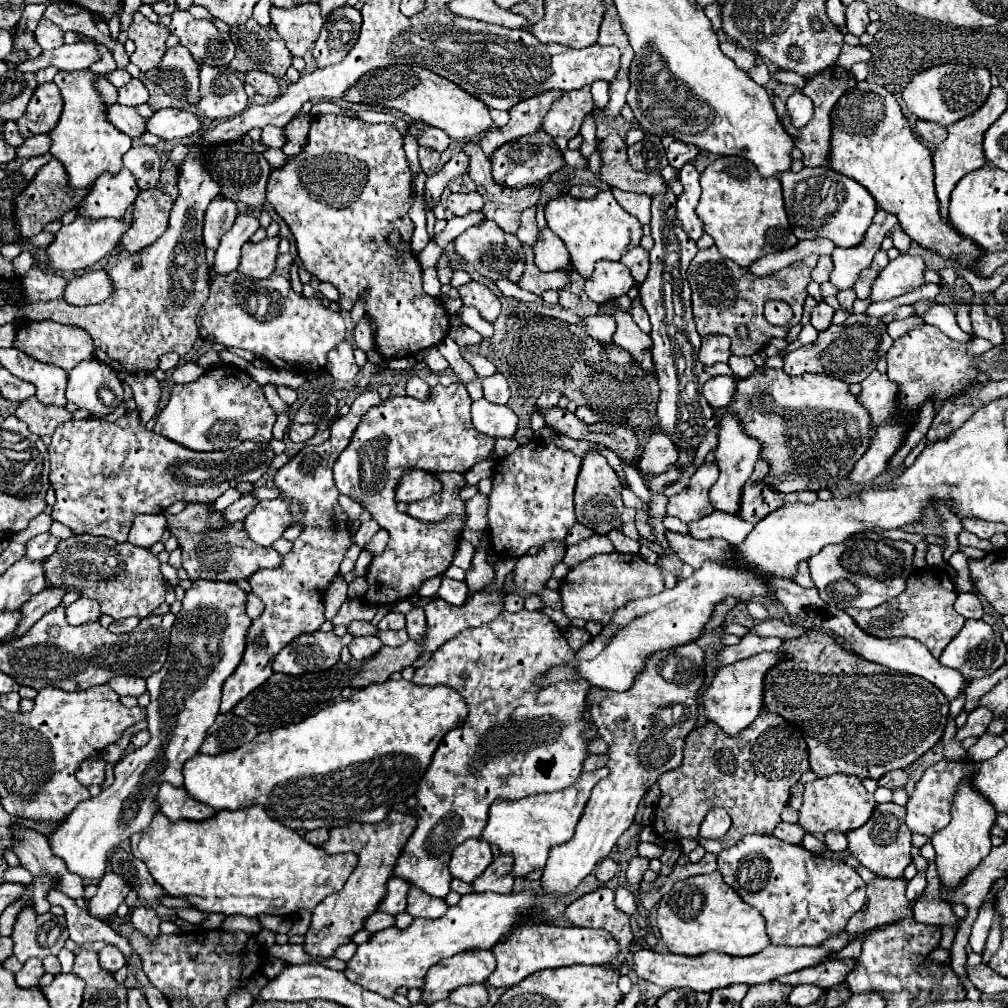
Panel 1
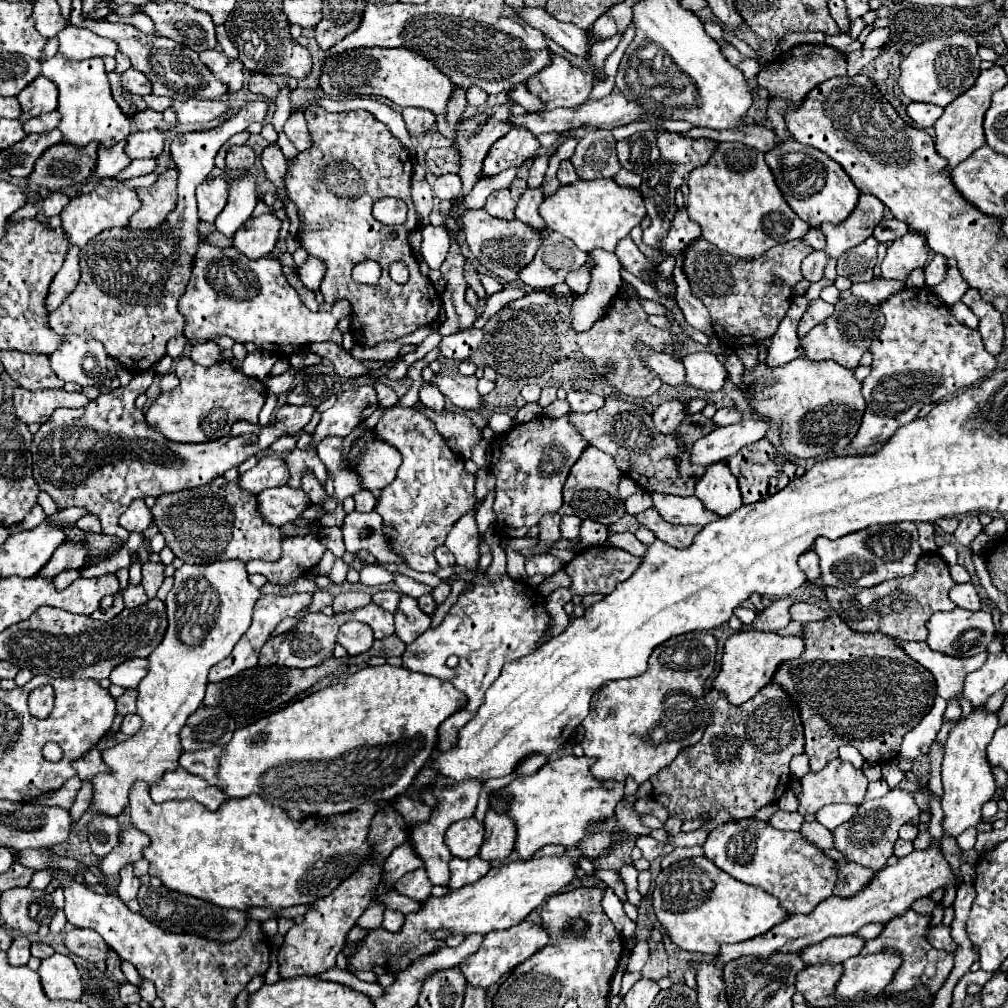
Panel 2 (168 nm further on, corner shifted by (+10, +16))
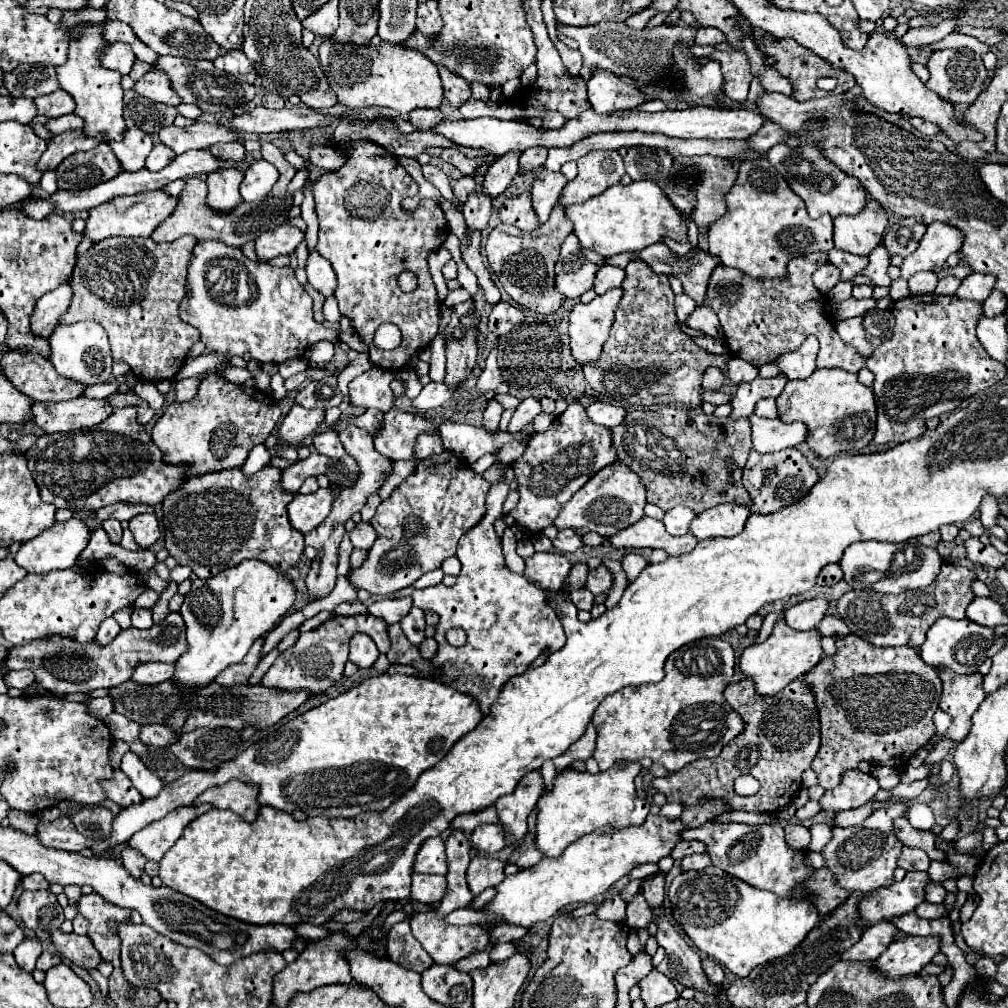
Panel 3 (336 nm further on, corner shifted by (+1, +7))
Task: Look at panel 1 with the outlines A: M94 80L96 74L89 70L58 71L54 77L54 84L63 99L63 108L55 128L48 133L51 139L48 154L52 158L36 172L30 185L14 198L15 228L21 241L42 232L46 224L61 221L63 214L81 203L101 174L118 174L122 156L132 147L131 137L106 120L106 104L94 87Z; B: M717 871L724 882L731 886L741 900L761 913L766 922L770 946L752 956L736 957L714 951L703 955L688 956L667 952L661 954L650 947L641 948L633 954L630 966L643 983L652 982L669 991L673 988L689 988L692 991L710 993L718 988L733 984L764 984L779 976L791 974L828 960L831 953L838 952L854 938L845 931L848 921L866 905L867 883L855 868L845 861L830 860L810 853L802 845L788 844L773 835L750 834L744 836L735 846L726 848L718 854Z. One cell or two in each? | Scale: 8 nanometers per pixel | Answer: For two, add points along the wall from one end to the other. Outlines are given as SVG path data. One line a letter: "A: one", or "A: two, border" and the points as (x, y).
A: two, border (52, 157), (64, 168), (67, 178), (66, 183), (70, 187), (74, 189), (88, 189)
B: two, border (844, 931), (814, 946), (770, 945)

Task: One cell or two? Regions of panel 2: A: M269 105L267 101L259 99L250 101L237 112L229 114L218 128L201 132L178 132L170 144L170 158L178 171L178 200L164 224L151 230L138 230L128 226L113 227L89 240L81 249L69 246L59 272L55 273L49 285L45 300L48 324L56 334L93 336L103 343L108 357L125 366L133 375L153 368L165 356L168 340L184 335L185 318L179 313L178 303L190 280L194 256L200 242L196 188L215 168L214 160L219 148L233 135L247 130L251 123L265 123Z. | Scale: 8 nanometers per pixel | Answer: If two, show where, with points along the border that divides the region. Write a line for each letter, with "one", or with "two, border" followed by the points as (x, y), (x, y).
A: two, border (80, 249), (78, 251), (78, 282), (62, 302), (53, 311), (48, 313)

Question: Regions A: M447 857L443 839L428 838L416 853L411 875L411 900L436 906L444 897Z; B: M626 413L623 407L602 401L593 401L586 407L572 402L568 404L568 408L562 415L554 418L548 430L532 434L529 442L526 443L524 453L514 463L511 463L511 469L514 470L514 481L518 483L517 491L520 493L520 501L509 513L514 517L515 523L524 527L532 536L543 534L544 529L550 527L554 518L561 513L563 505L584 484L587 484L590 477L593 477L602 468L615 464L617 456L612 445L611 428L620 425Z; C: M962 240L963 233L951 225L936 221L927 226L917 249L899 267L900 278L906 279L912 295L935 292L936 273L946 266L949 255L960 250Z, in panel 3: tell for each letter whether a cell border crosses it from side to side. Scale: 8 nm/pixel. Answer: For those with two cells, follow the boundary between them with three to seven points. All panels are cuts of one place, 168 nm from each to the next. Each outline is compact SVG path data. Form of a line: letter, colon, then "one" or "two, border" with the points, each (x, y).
A: two, border (413, 874), (436, 873), (444, 875)
B: two, border (585, 407), (585, 413), (590, 419), (597, 424), (610, 428)
C: two, border (935, 274), (930, 270), (918, 270), (907, 281)

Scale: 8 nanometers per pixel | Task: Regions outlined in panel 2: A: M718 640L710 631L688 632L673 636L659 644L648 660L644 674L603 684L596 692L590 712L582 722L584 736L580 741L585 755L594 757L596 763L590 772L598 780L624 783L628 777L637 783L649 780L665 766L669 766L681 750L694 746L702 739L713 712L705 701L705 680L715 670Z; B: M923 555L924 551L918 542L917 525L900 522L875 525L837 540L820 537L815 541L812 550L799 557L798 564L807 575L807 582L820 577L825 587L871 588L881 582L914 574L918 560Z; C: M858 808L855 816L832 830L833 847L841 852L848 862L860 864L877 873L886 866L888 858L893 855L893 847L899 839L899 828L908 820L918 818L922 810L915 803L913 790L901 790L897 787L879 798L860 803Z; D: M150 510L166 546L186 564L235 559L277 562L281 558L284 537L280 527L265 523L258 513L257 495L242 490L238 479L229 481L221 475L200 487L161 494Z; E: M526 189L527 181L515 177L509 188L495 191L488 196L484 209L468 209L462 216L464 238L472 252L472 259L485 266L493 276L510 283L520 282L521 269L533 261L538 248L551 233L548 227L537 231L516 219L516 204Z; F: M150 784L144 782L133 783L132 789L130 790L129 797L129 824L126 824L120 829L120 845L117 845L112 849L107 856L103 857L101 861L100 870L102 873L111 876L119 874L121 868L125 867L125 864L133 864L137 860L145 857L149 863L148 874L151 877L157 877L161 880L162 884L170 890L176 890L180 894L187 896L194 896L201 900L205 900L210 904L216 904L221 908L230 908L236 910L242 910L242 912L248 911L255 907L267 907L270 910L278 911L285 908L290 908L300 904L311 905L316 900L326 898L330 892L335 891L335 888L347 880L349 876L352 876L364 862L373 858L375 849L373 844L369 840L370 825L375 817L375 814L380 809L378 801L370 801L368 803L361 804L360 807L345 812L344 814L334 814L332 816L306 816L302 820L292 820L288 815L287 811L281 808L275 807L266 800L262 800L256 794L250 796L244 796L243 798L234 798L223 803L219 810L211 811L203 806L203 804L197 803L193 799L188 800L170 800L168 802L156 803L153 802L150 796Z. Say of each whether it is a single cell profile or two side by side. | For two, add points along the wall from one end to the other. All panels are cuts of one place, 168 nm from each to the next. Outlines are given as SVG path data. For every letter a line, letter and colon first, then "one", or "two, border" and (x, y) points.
A: one
B: two, border (812, 550), (819, 560), (820, 576)
C: one
D: one
E: two, border (483, 209), (495, 217), (515, 219)
F: two, border (129, 824), (141, 829), (148, 836), (149, 844), (142, 851), (143, 856)

